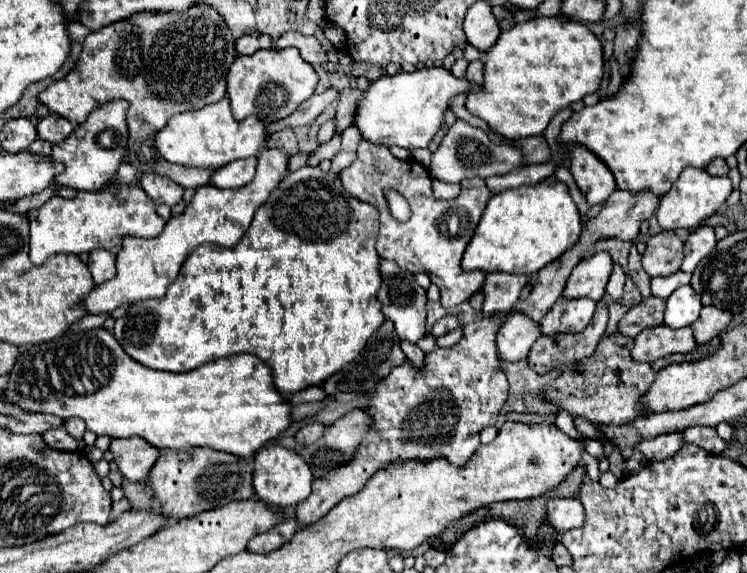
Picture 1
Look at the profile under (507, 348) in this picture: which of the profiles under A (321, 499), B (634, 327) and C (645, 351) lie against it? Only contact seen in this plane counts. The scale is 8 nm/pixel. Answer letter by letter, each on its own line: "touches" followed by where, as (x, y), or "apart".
A: touches (495, 335)
B: apart
C: apart

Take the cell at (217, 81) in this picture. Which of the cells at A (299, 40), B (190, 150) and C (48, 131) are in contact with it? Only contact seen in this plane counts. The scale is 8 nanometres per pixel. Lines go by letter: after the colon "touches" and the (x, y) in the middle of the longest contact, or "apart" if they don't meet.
A: apart
B: touches (187, 112)
C: touches (63, 117)

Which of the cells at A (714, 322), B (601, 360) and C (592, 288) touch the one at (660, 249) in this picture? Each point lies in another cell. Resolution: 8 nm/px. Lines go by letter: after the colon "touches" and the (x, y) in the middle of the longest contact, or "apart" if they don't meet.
A: apart
B: apart
C: apart

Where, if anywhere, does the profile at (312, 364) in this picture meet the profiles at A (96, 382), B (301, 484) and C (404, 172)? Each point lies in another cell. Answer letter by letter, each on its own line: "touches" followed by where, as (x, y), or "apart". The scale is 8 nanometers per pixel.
A: touches (200, 365)
B: apart
C: touches (368, 204)

